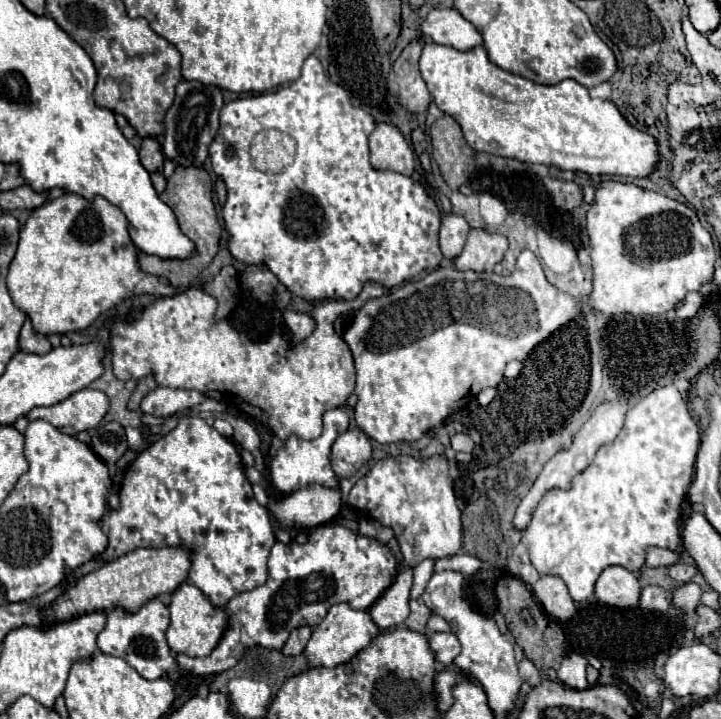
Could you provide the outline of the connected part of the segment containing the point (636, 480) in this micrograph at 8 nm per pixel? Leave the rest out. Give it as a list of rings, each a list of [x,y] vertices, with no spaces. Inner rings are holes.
[[[679,393],[663,397],[643,397],[627,411],[625,427],[615,441],[603,445],[593,463],[573,477],[569,489],[549,489],[539,501],[531,523],[525,529],[525,539],[531,549],[531,561],[539,575],[561,577],[575,601],[585,601],[593,595],[593,585],[599,573],[609,565],[621,565],[633,573],[645,565],[645,553],[651,547],[679,549],[681,545],[681,505],[693,483],[693,461],[697,461],[697,445],[701,431],[689,411],[689,403]]]

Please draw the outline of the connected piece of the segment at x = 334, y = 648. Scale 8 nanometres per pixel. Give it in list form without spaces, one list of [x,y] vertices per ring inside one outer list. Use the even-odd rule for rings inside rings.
[[[337,603],[333,605],[325,619],[313,629],[313,635],[305,647],[305,655],[309,659],[311,665],[319,667],[335,667],[339,663],[349,661],[357,651],[361,651],[363,647],[367,647],[371,643],[373,637],[377,637],[379,629],[375,625],[375,621],[369,617],[369,611],[355,611],[345,603]]]

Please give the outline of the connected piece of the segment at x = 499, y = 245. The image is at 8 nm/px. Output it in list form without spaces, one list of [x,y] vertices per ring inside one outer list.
[[[471,229],[467,243],[453,259],[453,265],[459,271],[493,271],[495,263],[503,259],[507,251],[507,237],[501,233],[491,233],[487,229]]]

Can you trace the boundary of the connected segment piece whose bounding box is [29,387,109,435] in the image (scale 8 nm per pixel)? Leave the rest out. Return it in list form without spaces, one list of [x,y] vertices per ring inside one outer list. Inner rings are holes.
[[[81,389],[67,397],[65,401],[59,401],[57,405],[49,407],[35,407],[29,413],[29,421],[33,419],[45,419],[59,431],[67,435],[75,435],[79,431],[87,431],[105,417],[109,411],[109,397],[97,389]]]

